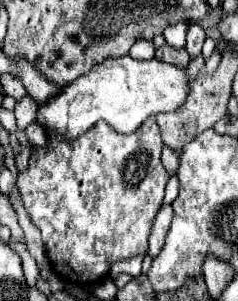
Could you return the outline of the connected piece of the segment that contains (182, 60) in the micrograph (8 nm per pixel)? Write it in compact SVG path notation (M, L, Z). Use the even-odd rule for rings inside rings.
M167 44L161 46L161 48L157 48L155 58L163 60L163 62L169 62L169 64L175 64L175 66L181 66L181 68L185 68L191 62L191 58L189 58L189 54L187 54L185 48L177 50L177 48L171 48Z

